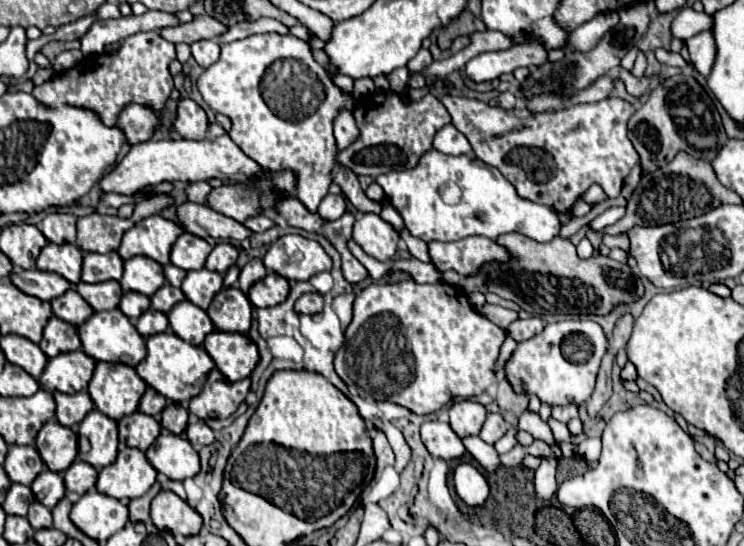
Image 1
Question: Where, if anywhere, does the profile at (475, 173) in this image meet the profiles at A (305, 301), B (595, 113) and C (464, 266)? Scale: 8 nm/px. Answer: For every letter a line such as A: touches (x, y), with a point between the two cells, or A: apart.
A: apart
B: touches (514, 186)
C: touches (461, 238)

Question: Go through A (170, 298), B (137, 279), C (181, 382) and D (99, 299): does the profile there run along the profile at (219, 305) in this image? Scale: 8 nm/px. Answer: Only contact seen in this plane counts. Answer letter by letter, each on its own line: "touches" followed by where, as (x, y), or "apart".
A: apart
B: apart
C: apart
D: apart

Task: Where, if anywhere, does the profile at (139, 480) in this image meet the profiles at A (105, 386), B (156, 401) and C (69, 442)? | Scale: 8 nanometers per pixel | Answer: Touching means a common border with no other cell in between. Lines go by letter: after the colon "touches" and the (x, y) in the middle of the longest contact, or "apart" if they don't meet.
A: apart
B: apart
C: apart

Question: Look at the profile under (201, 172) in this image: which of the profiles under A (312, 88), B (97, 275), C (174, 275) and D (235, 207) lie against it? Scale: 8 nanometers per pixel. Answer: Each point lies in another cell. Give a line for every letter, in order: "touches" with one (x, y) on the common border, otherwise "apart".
A: touches (242, 151)
B: apart
C: apart
D: touches (239, 182)

